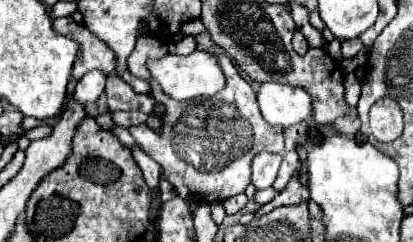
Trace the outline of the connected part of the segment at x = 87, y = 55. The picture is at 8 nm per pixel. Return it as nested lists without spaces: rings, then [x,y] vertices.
[[[56,18],[52,26],[56,32],[72,38],[78,44],[78,56],[74,62],[72,78],[78,80],[94,68],[102,70],[104,74],[112,74],[116,66],[114,52],[102,40],[98,40],[90,30],[86,30],[86,26],[74,22],[72,18]]]

